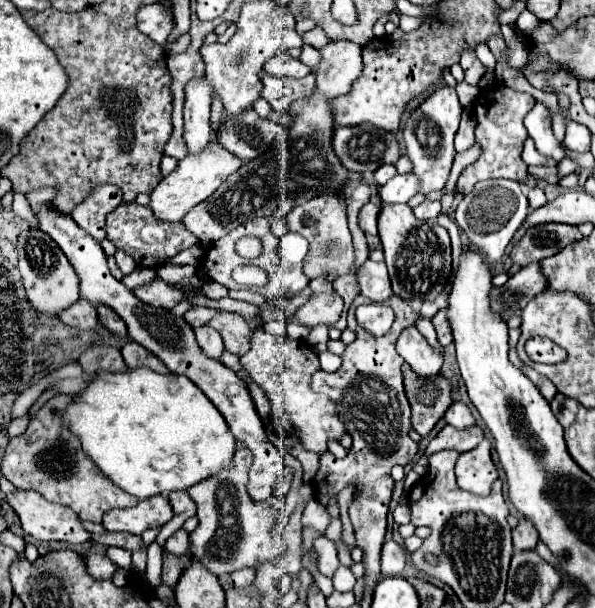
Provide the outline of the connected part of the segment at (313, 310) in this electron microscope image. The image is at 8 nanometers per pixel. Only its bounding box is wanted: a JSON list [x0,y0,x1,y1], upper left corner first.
[294,292,342,326]

